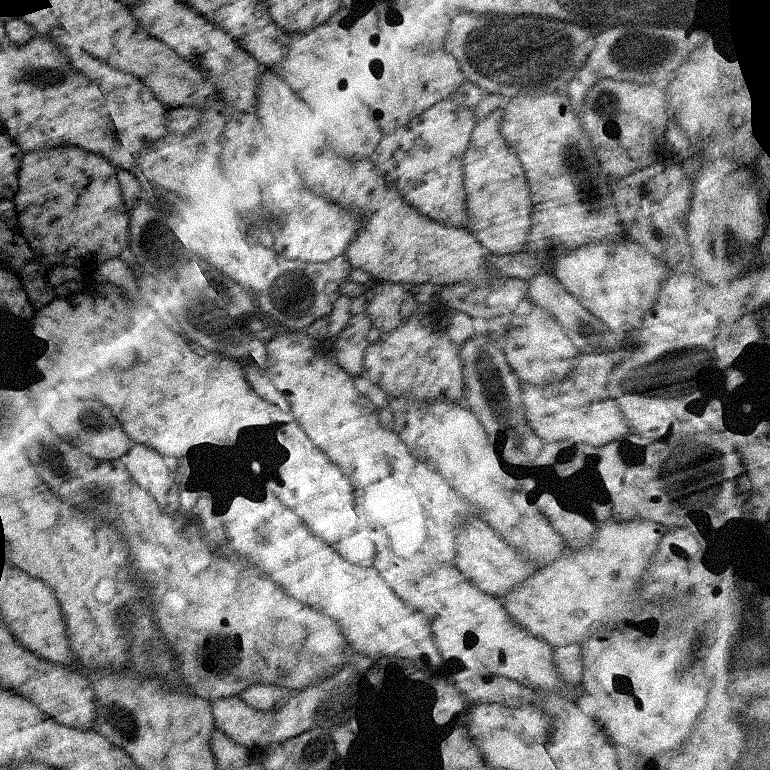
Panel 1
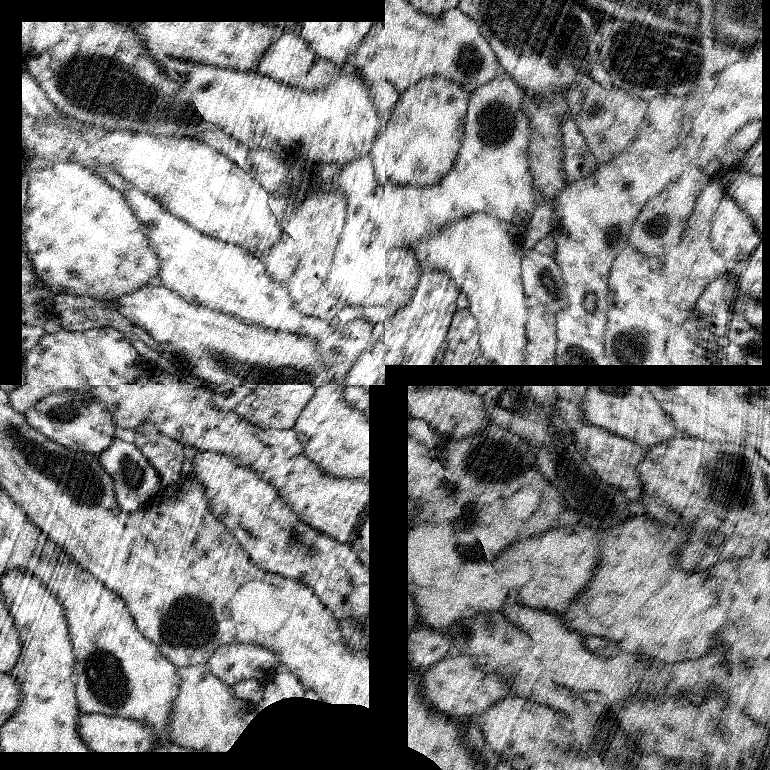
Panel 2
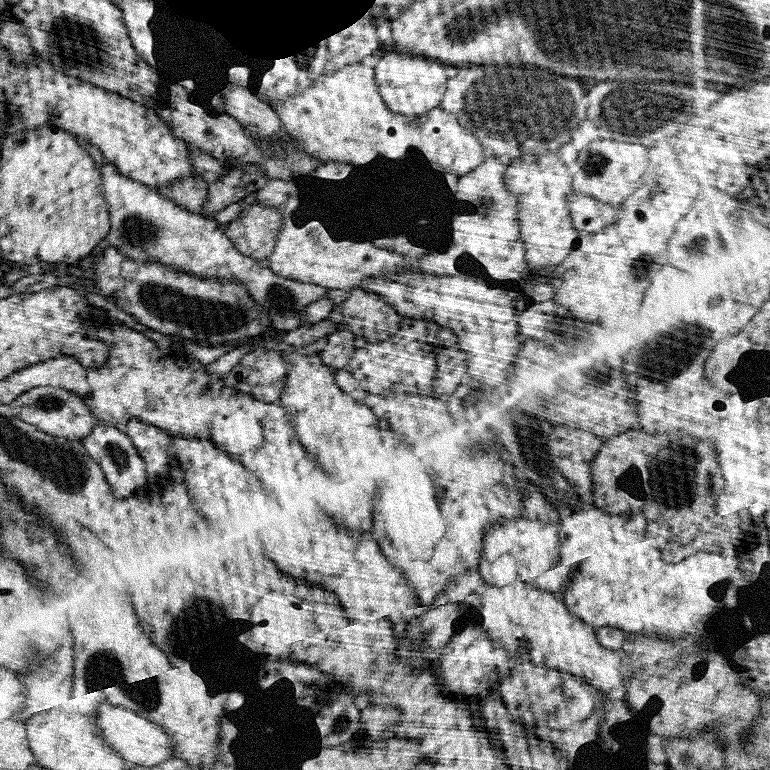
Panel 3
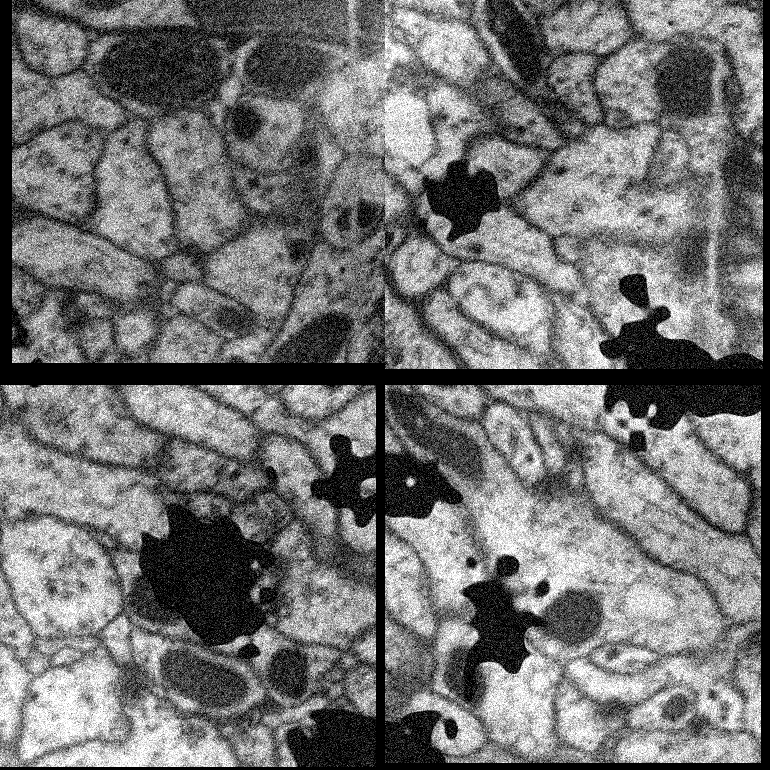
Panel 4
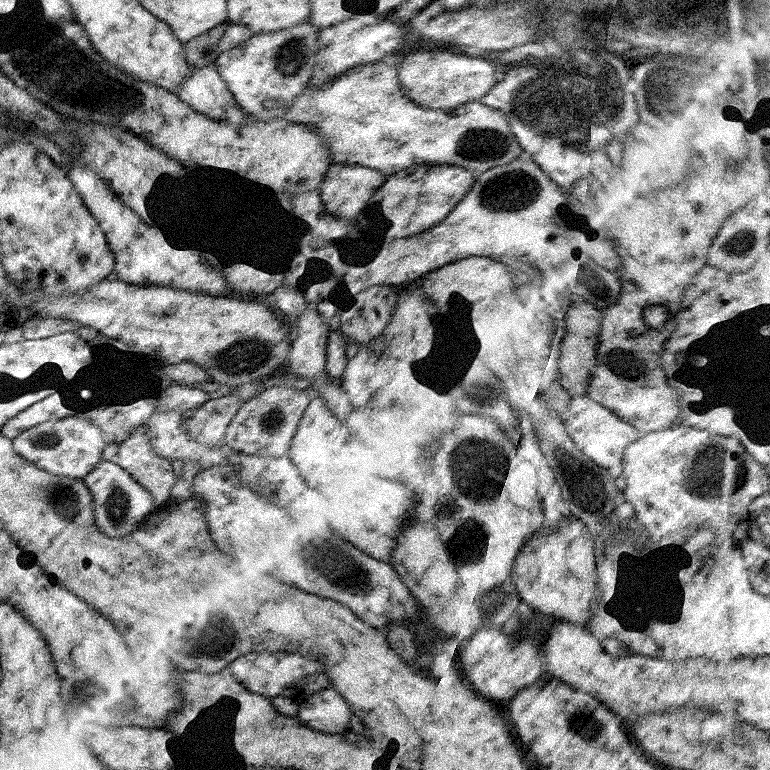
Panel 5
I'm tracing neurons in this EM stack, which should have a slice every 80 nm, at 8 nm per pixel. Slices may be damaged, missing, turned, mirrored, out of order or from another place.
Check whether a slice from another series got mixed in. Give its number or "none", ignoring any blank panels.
none

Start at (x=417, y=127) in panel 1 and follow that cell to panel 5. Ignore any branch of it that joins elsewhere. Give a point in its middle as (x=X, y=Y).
(x=432, y=190)

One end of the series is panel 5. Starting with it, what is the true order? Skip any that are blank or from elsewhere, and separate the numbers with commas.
5, 2, 3, 4, 1

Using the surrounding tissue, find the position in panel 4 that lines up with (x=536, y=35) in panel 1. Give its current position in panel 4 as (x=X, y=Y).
(x=175, y=49)

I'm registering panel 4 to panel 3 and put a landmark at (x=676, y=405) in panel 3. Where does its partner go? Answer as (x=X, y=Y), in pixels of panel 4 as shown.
(x=680, y=15)

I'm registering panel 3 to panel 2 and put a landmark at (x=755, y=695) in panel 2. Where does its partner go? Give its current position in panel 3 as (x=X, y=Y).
(x=756, y=676)

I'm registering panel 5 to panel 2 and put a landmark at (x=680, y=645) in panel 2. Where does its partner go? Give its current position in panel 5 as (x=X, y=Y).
(x=673, y=641)

